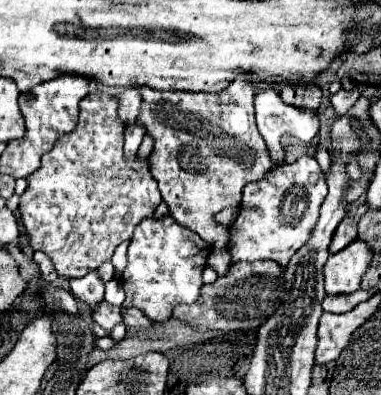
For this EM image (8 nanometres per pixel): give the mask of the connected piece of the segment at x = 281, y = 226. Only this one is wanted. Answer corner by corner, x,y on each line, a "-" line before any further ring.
303,155
293,165
273,169
263,181
247,185
239,207
237,221
229,227
229,255
231,261
271,259
287,267
297,249
307,243
311,229
319,217
319,205
327,195
327,183
321,167
309,155

